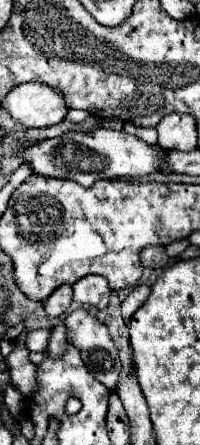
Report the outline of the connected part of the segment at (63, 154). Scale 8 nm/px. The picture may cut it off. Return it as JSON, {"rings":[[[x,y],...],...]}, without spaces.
{"rings":[[[94,129],[88,133],[66,131],[60,137],[30,145],[20,153],[22,163],[30,165],[34,175],[58,177],[58,179],[68,177],[80,183],[82,187],[90,187],[98,179],[142,177],[142,175],[158,173],[162,157],[164,157],[164,149],[160,149],[158,145],[146,145],[134,135],[128,135],[124,131],[110,131],[110,129]]]}

